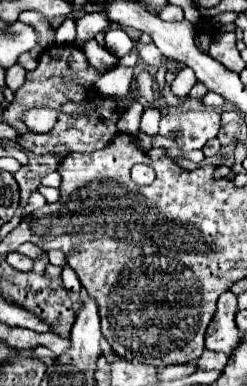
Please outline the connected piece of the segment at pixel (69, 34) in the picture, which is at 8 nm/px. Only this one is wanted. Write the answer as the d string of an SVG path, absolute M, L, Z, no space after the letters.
M67 19L57 31L55 31L55 43L65 45L65 43L75 43L76 23L73 19Z

